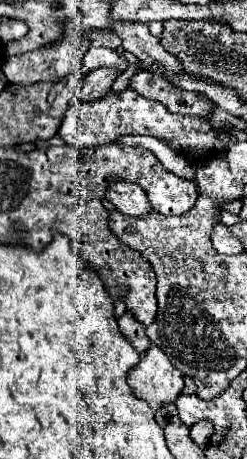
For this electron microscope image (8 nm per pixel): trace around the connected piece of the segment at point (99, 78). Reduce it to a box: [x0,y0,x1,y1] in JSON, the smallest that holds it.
[74,68,118,102]

